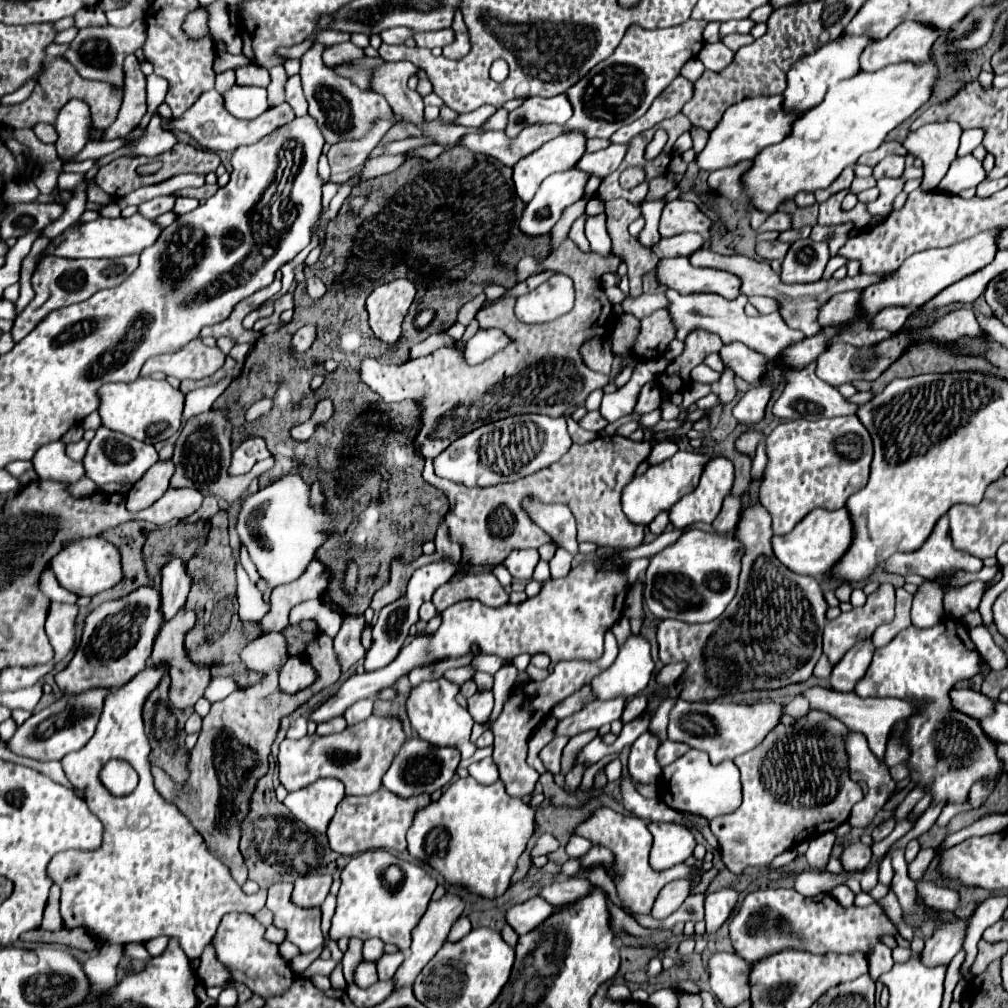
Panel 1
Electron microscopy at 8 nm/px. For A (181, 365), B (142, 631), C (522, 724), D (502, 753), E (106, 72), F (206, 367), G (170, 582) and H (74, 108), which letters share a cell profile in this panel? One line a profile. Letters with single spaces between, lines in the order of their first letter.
A F
B
C D
E
G
H

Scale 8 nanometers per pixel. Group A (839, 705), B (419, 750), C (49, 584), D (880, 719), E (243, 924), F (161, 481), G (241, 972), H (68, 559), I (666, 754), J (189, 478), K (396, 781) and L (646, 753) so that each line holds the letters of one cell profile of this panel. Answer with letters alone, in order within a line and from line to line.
A D
B K
C
E G
F
H
I
J
L

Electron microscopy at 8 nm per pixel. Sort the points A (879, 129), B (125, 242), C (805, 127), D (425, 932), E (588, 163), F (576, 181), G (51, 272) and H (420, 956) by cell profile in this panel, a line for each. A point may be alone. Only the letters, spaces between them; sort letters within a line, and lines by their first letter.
A C
B
D H
E
F
G

